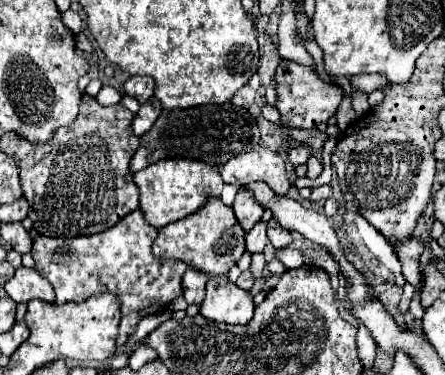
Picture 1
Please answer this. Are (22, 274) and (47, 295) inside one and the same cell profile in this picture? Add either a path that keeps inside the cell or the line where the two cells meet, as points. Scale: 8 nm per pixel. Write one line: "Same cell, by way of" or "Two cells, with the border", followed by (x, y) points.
Same cell, by way of (47, 294)

